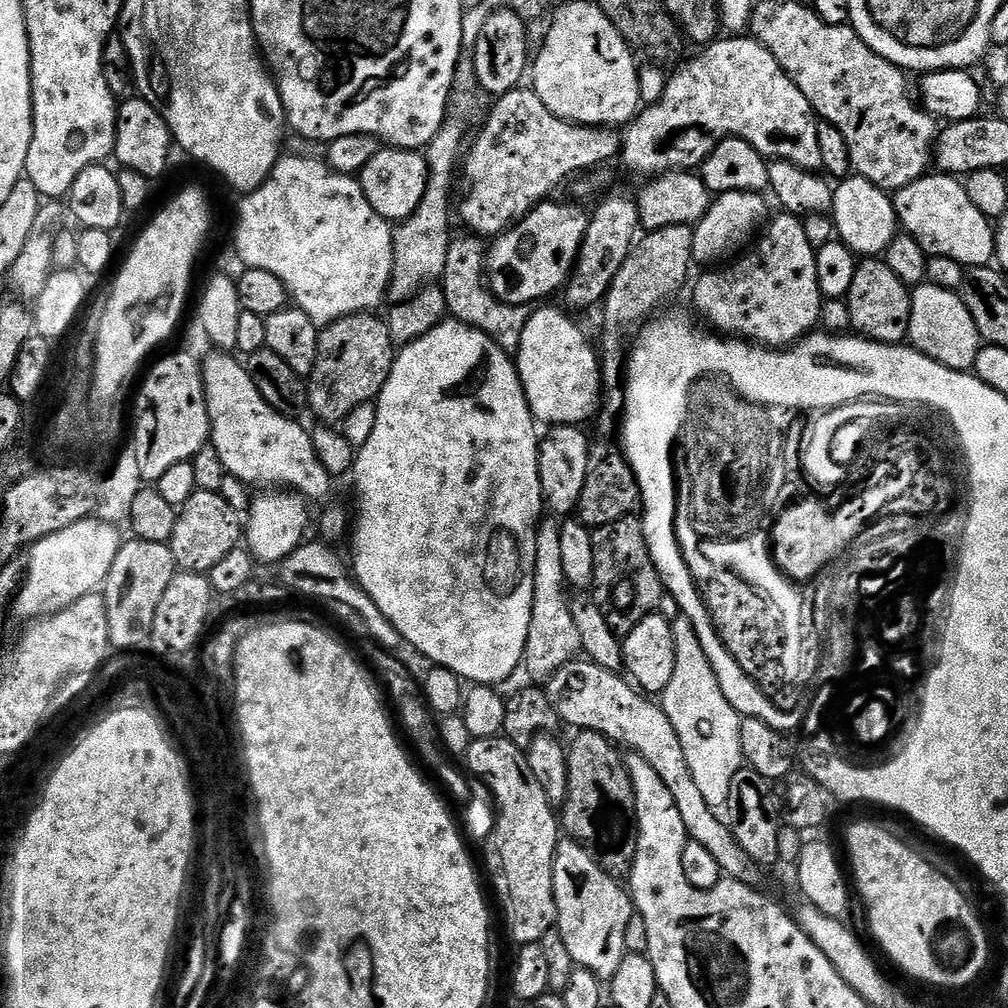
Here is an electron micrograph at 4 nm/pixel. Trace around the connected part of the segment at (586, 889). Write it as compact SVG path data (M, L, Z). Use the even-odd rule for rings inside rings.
M561 839L556 845L556 857L552 863L552 885L556 899L556 928L562 942L566 942L566 950L570 950L570 958L576 967L590 970L601 982L610 982L614 974L618 974L618 966L622 966L626 951L626 926L634 913L632 897L623 887L619 888L617 877L606 874L581 844L573 840Z

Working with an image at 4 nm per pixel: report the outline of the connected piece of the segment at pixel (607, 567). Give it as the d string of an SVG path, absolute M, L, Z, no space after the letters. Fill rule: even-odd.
M623 516L618 522L610 522L592 533L594 582L590 592L598 610L602 610L602 618L606 618L606 626L621 638L628 636L642 618L653 615L658 602L666 595L666 585L661 582L646 546L643 523L634 517Z

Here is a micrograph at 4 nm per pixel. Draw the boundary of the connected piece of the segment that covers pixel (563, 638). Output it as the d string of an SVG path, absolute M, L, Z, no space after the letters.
M554 516L543 517L536 529L534 601L531 610L530 634L524 651L523 671L534 684L547 683L562 666L575 660L581 653L581 638L574 626L571 603L566 598L566 585L562 574L561 521Z

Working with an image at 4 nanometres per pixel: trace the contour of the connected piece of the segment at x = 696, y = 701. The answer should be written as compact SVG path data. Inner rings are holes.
M684 620L673 623L672 629L674 675L662 694L662 707L666 718L670 718L670 726L678 730L678 742L682 742L690 774L694 774L694 782L702 793L702 802L713 810L724 810L730 798L730 782L734 782L734 774L745 767L742 742L738 742L742 718L722 695L722 686L718 686L718 678L714 678L714 669L702 651L702 642L698 642L698 634L694 634L694 625Z

